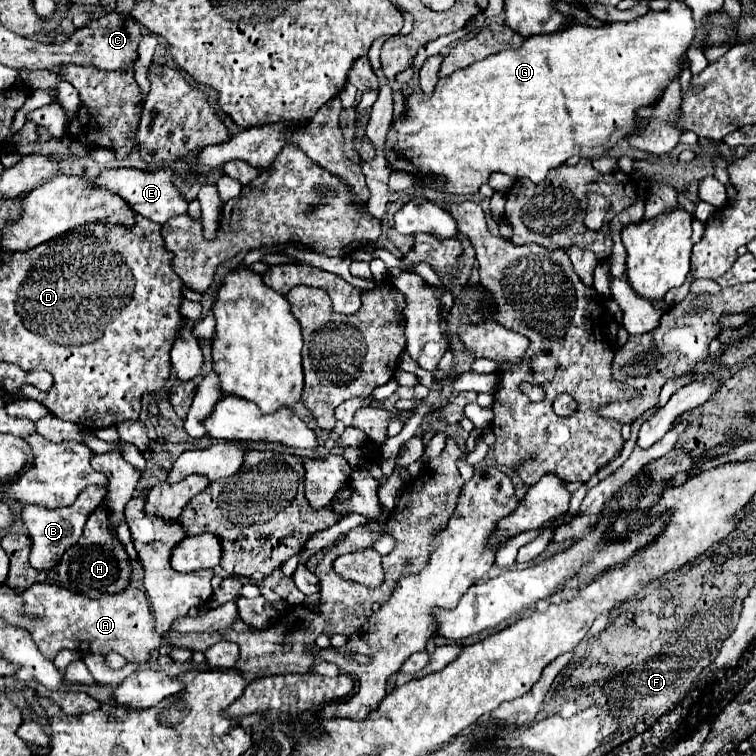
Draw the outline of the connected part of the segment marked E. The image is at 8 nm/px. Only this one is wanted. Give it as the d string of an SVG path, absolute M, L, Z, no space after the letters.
M107 168L95 180L91 180L91 184L103 186L105 190L119 194L141 216L153 222L165 224L169 218L187 212L187 200L181 196L179 188L173 184L173 176L175 176L175 168L159 168L155 172L145 172L139 168Z

